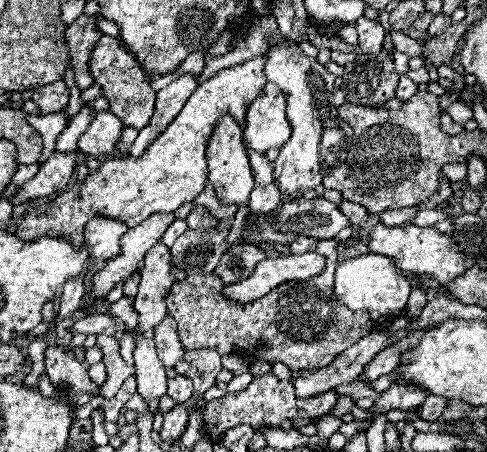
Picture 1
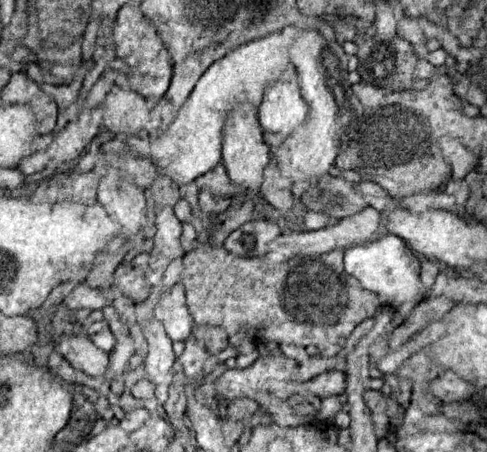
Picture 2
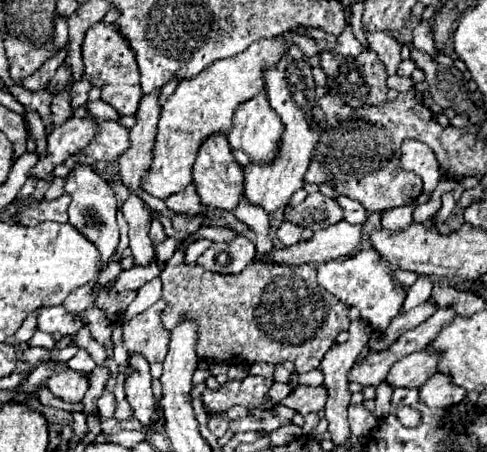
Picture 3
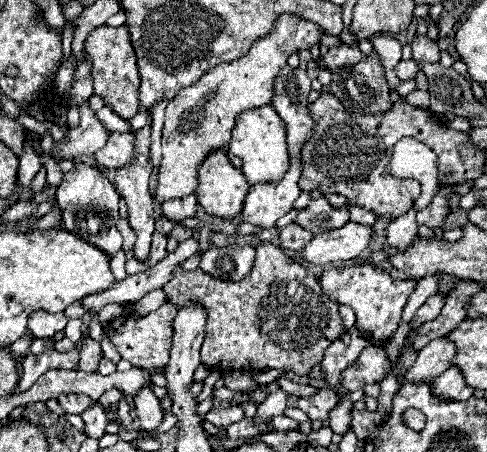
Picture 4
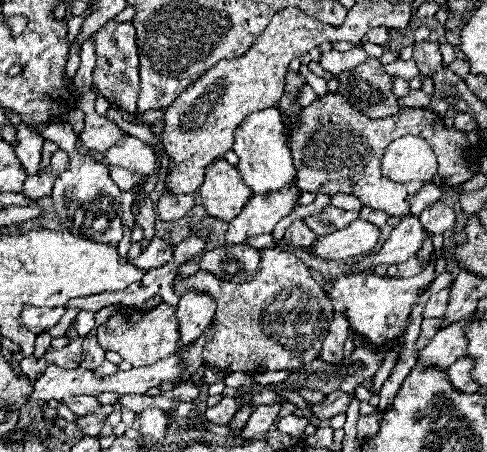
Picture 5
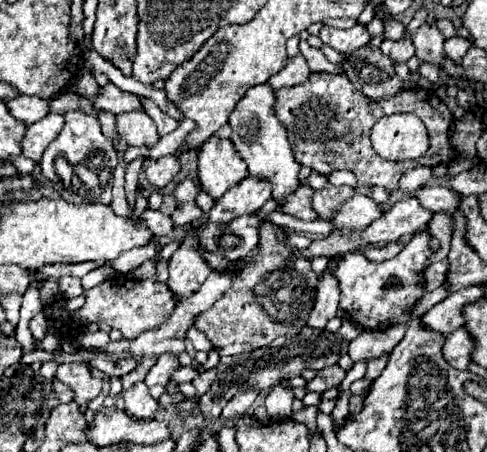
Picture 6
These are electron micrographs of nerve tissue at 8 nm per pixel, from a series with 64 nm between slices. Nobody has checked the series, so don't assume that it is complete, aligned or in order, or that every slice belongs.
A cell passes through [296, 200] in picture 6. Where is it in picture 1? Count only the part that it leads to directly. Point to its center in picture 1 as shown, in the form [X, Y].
[302, 245]

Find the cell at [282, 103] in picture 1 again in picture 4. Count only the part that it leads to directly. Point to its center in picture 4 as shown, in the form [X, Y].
[259, 138]

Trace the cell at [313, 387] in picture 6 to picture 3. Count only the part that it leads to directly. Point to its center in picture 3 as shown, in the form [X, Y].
[305, 400]

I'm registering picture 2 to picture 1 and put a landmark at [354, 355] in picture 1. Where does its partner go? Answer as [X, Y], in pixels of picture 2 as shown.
[361, 335]

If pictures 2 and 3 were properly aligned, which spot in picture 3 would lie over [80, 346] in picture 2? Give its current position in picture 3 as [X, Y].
[58, 371]

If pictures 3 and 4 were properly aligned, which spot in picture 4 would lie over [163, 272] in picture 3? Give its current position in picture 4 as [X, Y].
[163, 279]

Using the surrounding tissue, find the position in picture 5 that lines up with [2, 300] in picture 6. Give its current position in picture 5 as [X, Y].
[14, 336]

